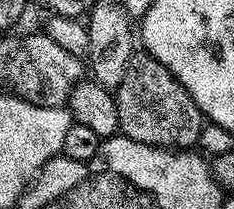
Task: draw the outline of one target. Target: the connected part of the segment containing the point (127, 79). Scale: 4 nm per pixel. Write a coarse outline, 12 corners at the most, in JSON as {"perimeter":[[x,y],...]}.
{"perimeter":[[151,53],[116,90],[121,136],[190,151],[204,118]]}

